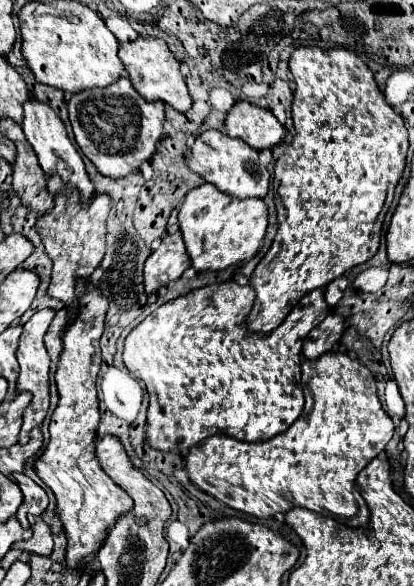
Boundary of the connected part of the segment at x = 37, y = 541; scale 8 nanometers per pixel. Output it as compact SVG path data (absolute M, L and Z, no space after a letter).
M33 517L31 529L33 529L33 537L29 541L21 541L17 547L29 553L37 553L37 555L51 555L53 537L47 523L41 517Z

